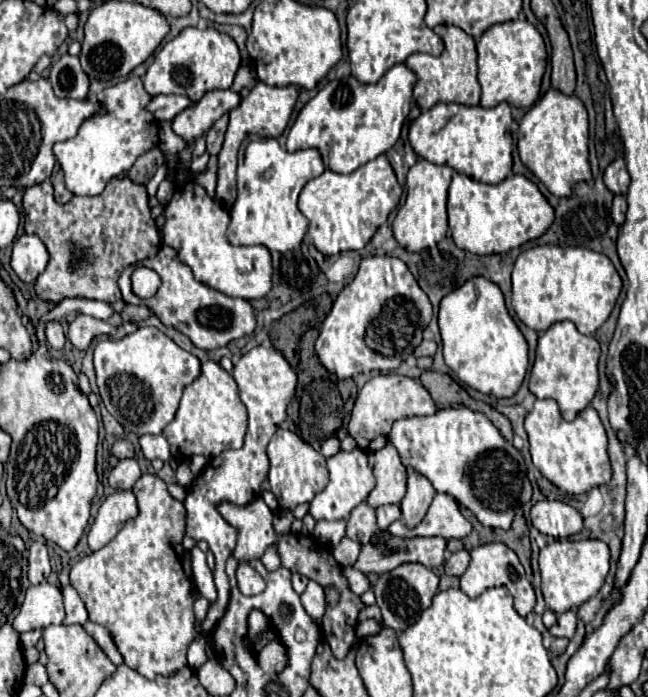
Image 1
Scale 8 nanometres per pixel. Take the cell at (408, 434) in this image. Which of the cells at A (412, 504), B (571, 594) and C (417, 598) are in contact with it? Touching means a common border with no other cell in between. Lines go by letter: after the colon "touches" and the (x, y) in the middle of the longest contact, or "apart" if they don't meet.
A: touches (424, 477)
B: apart
C: apart

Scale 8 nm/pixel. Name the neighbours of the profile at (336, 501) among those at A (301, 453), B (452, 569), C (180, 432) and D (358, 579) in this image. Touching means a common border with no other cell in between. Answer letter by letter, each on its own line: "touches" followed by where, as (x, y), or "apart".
A: touches (326, 484)
B: apart
C: apart
D: apart

